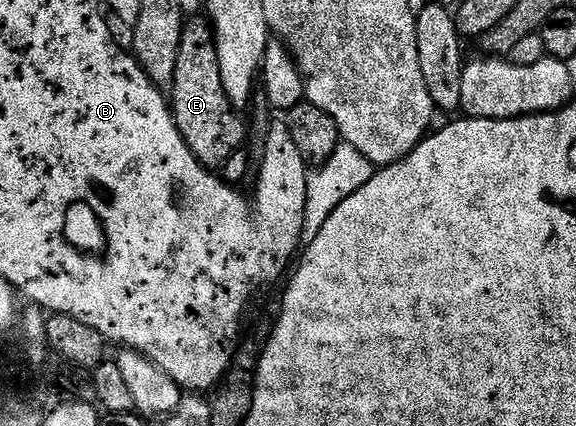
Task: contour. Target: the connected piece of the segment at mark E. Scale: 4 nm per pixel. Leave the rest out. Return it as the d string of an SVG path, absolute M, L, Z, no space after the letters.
M192 18L185 23L183 32L180 33L180 45L178 46L178 66L174 66L174 78L170 85L170 107L172 121L178 126L186 146L198 158L198 162L209 170L220 170L227 159L236 151L243 149L246 137L249 135L249 125L241 113L226 98L226 90L222 90L222 74L218 70L218 50L216 49L216 37L212 35L212 26L207 19Z

